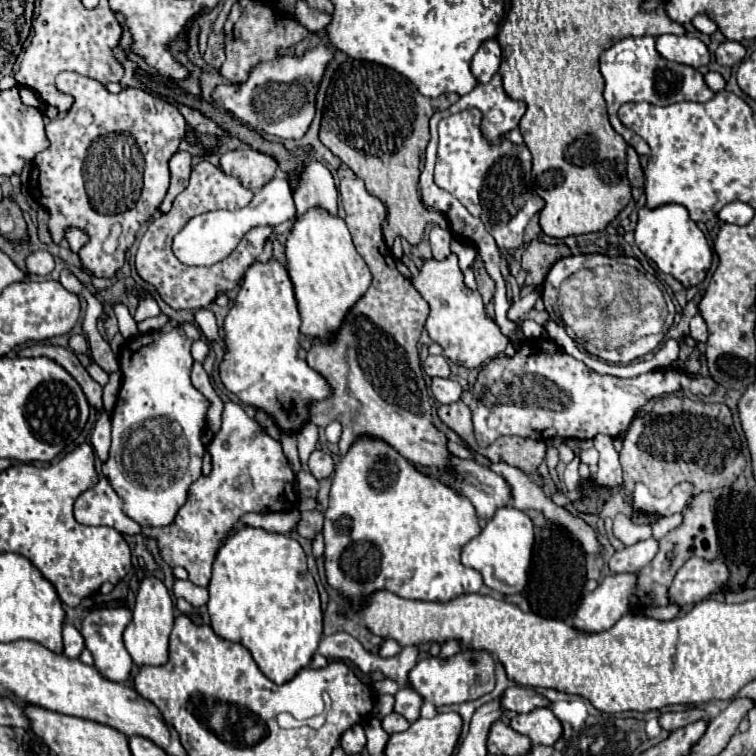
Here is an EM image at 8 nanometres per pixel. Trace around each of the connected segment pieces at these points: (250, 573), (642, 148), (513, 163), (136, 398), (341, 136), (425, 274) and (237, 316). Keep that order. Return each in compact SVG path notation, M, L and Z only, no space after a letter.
M240 527L220 547L208 591L208 613L214 633L226 641L244 645L254 655L256 665L270 681L278 685L288 683L300 669L308 667L322 639L322 609L314 577L306 567L304 549L296 539L278 533L266 533L258 527Z
M628 37L612 45L608 51L602 53L600 57L600 71L606 81L604 89L604 99L608 103L608 117L616 133L624 137L628 145L636 149L638 155L650 155L650 147L646 141L642 141L634 131L624 127L616 115L622 103L628 101L646 101L654 105L672 105L680 101L698 101L706 103L714 97L710 87L704 83L704 75L688 65L680 65L668 59L662 59L662 55L656 51L656 41L654 37Z
M466 109L454 115L448 115L440 121L438 125L438 135L440 135L440 145L438 145L438 159L436 159L436 173L434 181L452 193L460 203L482 223L486 225L488 231L492 231L492 237L496 239L496 245L500 251L514 251L522 247L522 235L532 219L532 215L540 213L544 207L544 199L532 189L532 157L526 145L514 145L510 139L502 137L500 143L490 143L480 129L482 123L482 113L478 109Z
M180 325L168 333L152 331L148 335L134 337L126 341L120 351L122 387L112 411L112 447L108 461L102 465L102 475L110 479L112 489L124 503L126 515L144 527L170 525L178 509L186 503L188 487L202 473L204 451L200 451L200 435L206 427L206 411L210 403L200 391L194 391L190 383L190 369L194 361L190 347L196 339L200 339L196 325Z
M346 59L332 75L322 111L320 141L342 159L364 183L366 189L386 205L384 241L392 247L396 237L418 245L428 221L449 231L448 219L422 207L418 195L418 177L424 167L424 149L430 139L428 121L436 109L448 109L458 95L428 99L400 73L370 61Z
M450 255L444 261L436 261L436 259L424 261L418 277L412 277L412 285L430 305L426 331L430 339L444 349L444 355L450 361L466 369L476 369L484 361L490 361L496 355L504 353L508 345L508 337L504 337L500 327L486 317L480 293L464 285L456 255Z
M254 263L248 267L240 291L224 323L224 359L220 379L242 403L252 405L276 421L280 431L298 433L310 421L310 403L332 395L330 383L298 357L300 313L294 287L282 263Z

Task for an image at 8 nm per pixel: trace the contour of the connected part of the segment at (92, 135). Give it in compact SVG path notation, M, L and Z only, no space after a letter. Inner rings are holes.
M70 71L56 77L56 87L72 95L74 105L64 119L46 125L50 147L34 157L30 187L38 191L34 199L50 213L52 243L60 243L68 227L84 231L88 235L88 243L80 249L84 269L96 277L112 277L124 265L124 253L134 243L138 229L166 195L168 161L182 143L186 121L176 105L142 89L124 89L112 95L102 83ZM136 155L142 159L136 161ZM114 223L122 225L122 233L116 251L106 253L102 245Z

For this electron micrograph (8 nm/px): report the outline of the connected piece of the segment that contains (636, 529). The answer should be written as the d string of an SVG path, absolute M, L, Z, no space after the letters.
M622 513L614 517L614 529L612 531L614 531L614 537L620 539L626 547L650 537L650 525L636 525Z

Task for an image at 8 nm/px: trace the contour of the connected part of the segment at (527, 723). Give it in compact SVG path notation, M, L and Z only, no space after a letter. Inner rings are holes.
M534 709L512 717L510 727L526 735L534 745L554 745L562 735L562 723L550 709Z

